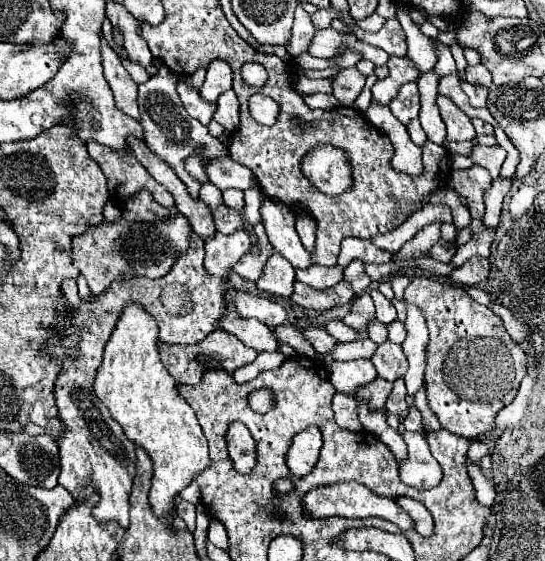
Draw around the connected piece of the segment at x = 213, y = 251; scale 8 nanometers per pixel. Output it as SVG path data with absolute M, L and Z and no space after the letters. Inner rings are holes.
M238 230L230 236L214 234L204 240L206 258L204 268L210 276L228 278L232 272L232 266L250 250L250 236L246 230Z

